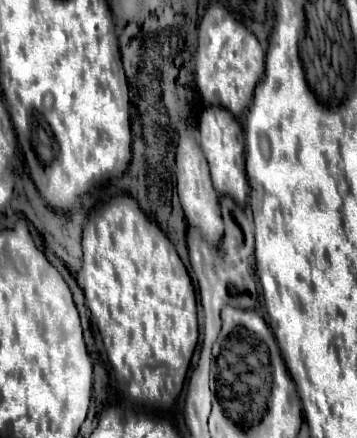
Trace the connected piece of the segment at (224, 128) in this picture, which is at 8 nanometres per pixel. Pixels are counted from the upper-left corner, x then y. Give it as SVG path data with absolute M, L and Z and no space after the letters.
M206 107L198 119L198 131L200 131L200 145L210 165L212 183L218 193L230 195L236 199L236 203L244 205L248 197L248 179L244 175L244 155L246 155L246 143L244 143L244 131L236 117L224 109L224 107Z

